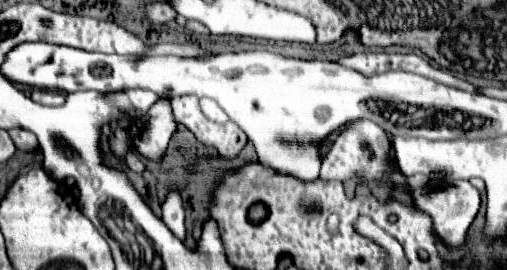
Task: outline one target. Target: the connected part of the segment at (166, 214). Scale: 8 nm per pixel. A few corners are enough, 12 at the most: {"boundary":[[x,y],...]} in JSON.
{"boundary":[[177,190],[163,202],[163,222],[181,242],[187,236]]}

